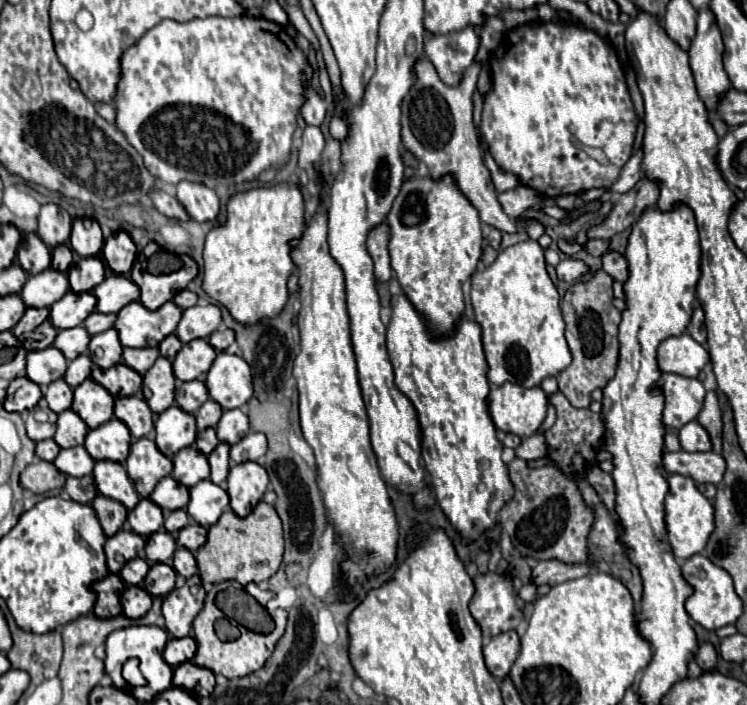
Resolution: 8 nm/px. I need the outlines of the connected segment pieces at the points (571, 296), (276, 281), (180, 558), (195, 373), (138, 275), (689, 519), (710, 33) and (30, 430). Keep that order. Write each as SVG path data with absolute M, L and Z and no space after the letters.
M605 271L593 273L587 281L579 281L569 287L561 301L561 313L565 319L565 339L571 349L571 365L567 365L559 375L559 391L577 409L587 409L591 405L591 393L603 389L609 379L615 377L619 363L619 323L621 311L613 305L613 279Z
M287 183L275 185L275 187L261 187L247 193L237 193L229 205L227 205L227 221L219 227L215 227L205 241L205 273L203 273L203 291L219 301L223 307L229 309L231 317L249 327L251 323L261 323L263 319L273 319L275 315L281 315L289 291L287 281L289 275L295 269L295 263L291 259L291 243L293 239L303 237L303 197L299 187L291 187Z
M177 549L175 555L173 555L173 569L177 575L189 579L191 575L197 573L197 565L195 565L195 559L191 555L191 551L187 549Z
M195 339L185 343L179 355L173 361L173 373L179 381L195 381L203 379L215 359L215 349L203 339Z
M181 255L181 261L183 261L181 269L177 269L173 273L163 273L163 275L151 275L151 273L143 271L143 267L139 263L133 265L131 281L141 289L141 303L149 311L155 311L163 303L171 301L179 291L183 291L187 287L189 281L195 279L197 263L187 255Z
M667 473L665 475L669 483L669 493L665 497L665 531L667 531L667 543L673 549L673 555L683 561L699 551L705 549L707 539L713 531L713 507L709 499L697 489L695 481L687 475L675 475Z
M703 7L697 15L697 35L691 41L689 63L697 83L699 97L703 99L709 111L715 111L719 97L731 87L721 57L721 31L715 23L715 15L711 15L711 7Z
M45 409L45 413L49 415L49 421L47 421L47 423L37 423L37 421L33 419L33 413L35 413L35 411L29 411L27 421L25 421L27 437L29 437L31 441L43 441L43 439L53 437L53 433L55 433L55 415L53 415L49 409Z

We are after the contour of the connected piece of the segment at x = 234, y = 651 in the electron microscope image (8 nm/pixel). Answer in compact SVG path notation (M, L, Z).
M229 581L216 584L207 591L203 609L199 611L199 615L197 615L195 621L193 621L193 633L195 633L195 641L197 641L197 655L195 655L193 663L195 663L197 667L205 667L205 669L213 671L215 675L223 675L223 677L227 677L227 679L237 679L237 677L249 675L251 671L257 671L257 669L263 667L263 663L273 655L277 641L279 641L279 639L283 637L283 633L285 633L285 623L287 623L288 620L288 613L285 609L277 607L277 614L271 614L275 623L275 629L271 631L269 635L251 633L251 631L245 629L245 627L237 624L241 632L241 637L239 637L237 641L223 643L223 641L217 639L217 635L215 635L215 631L213 631L213 623L215 623L217 619L225 617L224 613L217 609L215 597L220 591L226 589L226 582L228 583Z

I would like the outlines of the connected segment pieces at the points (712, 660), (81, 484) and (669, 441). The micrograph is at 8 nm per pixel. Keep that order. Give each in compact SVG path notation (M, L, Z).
M699 643L699 649L695 653L695 661L697 665L703 669L703 671L711 671L715 669L715 663L717 663L717 651L711 643Z
M85 475L85 477L79 477L79 479L77 477L67 477L65 491L69 493L69 497L73 501L83 503L83 505L89 505L97 497L97 487L95 487L91 475Z
M665 427L665 437L663 437L663 451L679 451L681 449L681 443L679 443L679 435Z

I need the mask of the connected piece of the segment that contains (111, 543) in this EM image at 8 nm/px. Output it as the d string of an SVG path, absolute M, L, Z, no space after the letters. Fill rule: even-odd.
M123 529L117 535L109 537L105 543L107 569L111 573L119 573L127 561L135 557L143 557L143 547L145 547L145 541L141 539L141 535L129 529Z

